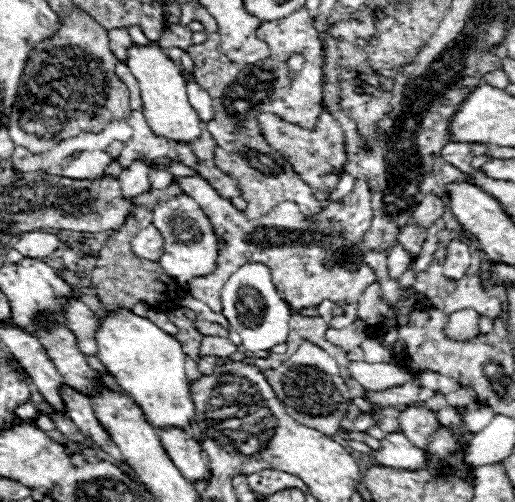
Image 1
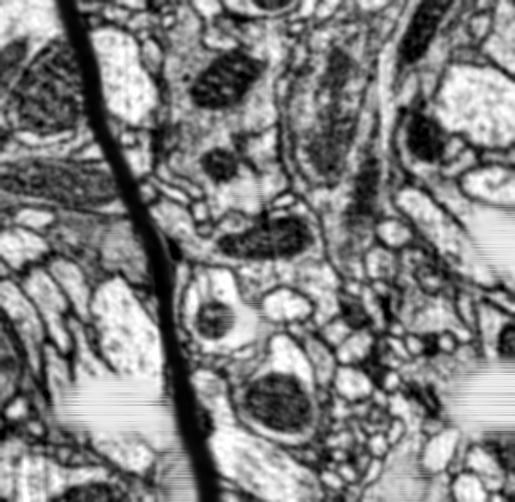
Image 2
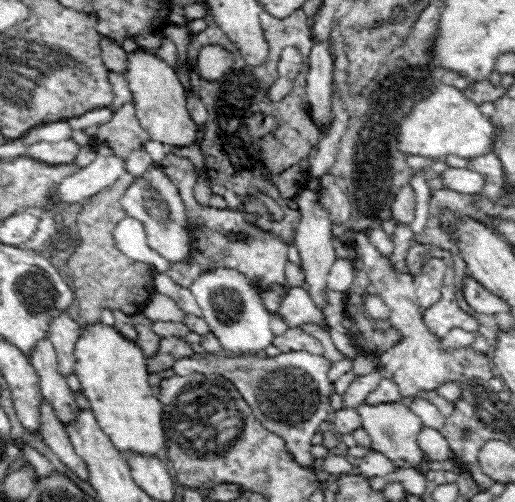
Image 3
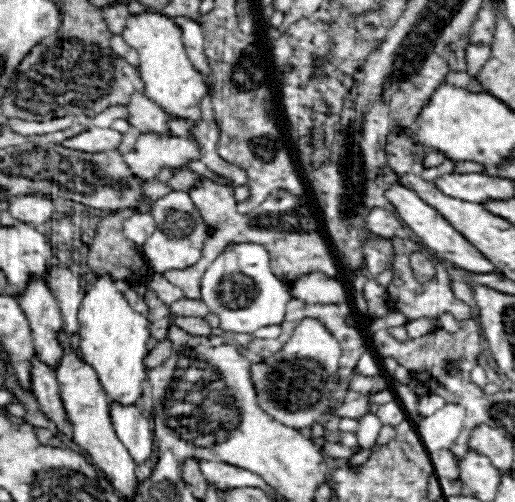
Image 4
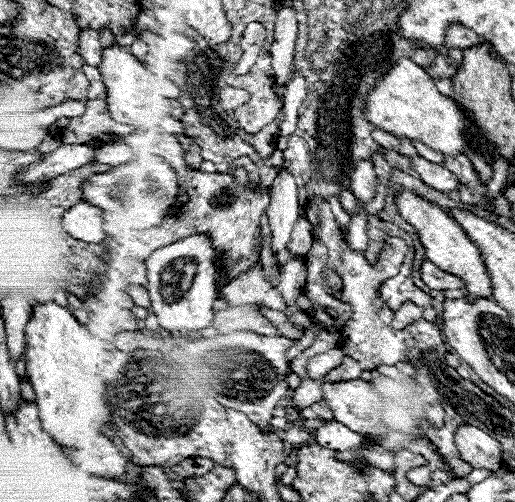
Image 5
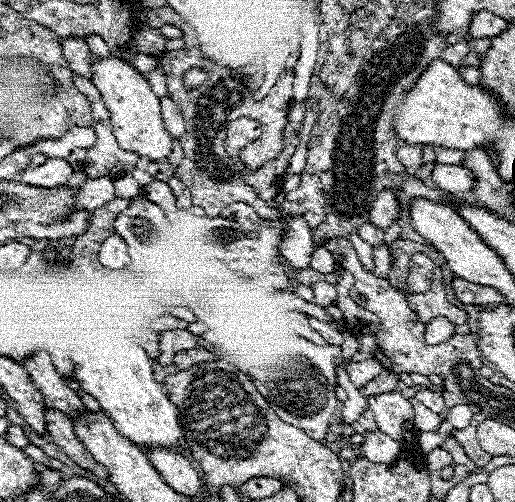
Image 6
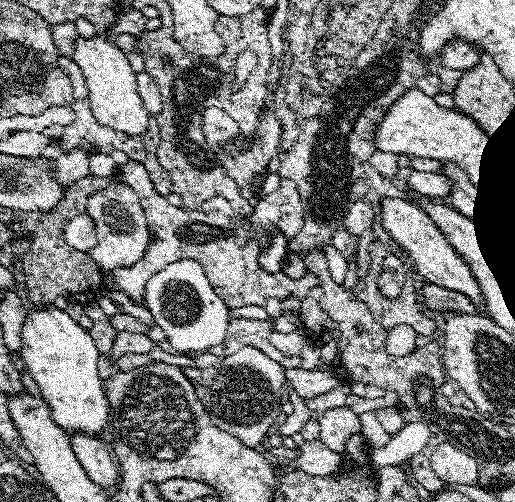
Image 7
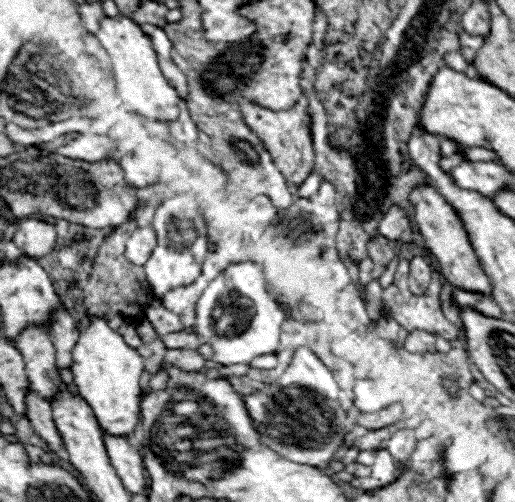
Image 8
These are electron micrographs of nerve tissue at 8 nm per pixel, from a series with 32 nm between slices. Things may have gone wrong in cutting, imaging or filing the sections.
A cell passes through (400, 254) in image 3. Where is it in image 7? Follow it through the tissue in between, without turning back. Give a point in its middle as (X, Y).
(352, 277)

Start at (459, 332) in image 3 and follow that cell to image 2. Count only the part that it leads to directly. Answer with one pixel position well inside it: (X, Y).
(416, 346)

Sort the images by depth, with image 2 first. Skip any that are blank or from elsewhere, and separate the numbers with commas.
2, 4, 8, 1, 7, 6, 5, 3

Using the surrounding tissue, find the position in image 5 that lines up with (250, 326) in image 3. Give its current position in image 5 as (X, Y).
(190, 304)

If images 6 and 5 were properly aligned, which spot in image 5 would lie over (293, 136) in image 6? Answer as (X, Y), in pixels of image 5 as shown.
(280, 105)

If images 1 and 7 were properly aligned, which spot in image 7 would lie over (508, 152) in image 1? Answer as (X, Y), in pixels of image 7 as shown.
(437, 165)

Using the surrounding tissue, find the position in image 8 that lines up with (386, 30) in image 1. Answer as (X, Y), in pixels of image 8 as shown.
(369, 2)

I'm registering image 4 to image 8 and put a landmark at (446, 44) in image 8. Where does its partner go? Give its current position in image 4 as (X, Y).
(447, 61)

